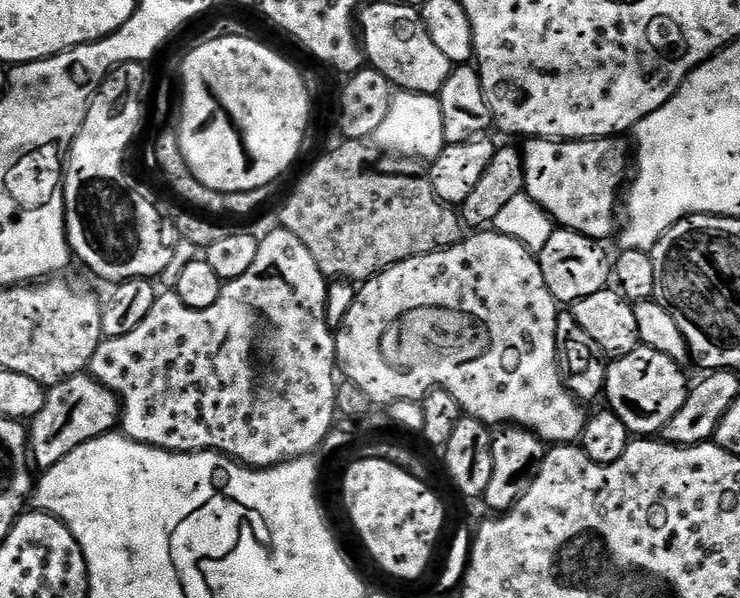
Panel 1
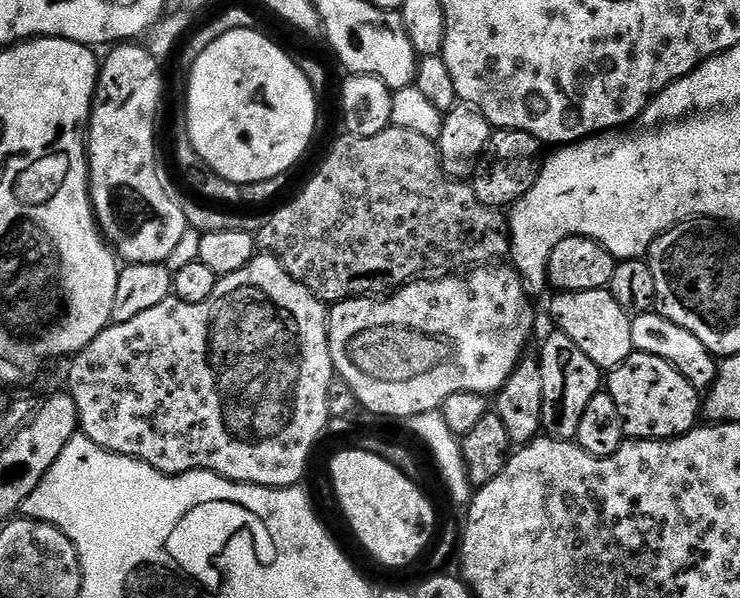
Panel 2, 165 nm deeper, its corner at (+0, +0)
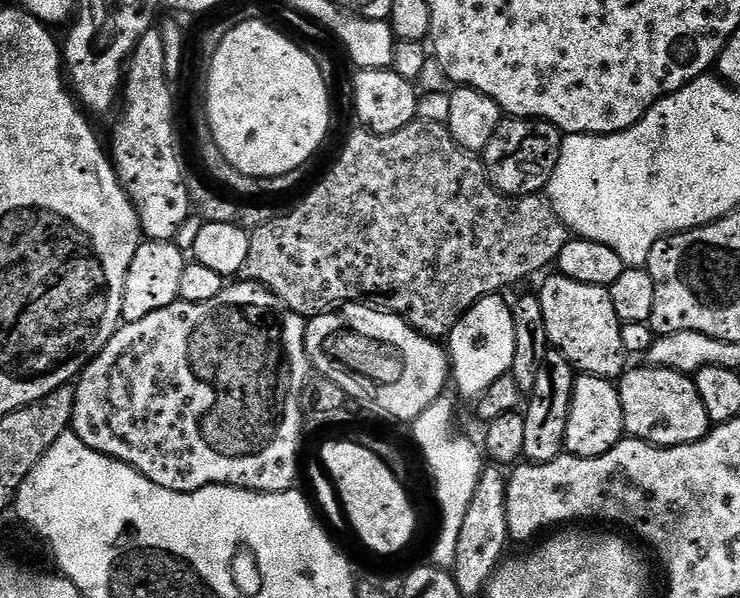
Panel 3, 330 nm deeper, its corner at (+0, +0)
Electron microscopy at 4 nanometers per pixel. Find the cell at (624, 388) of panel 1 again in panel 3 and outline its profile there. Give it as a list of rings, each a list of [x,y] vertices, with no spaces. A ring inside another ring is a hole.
[[[629,367],[618,381],[625,433],[631,439],[657,444],[659,448],[673,448],[702,439],[710,430],[710,421],[695,379],[687,372],[643,367]]]

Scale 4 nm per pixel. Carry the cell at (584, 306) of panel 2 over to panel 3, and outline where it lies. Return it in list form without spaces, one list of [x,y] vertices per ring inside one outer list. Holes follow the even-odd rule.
[[[559,274],[547,276],[543,277],[544,285],[538,289],[538,295],[549,345],[563,354],[577,373],[619,381],[626,371],[626,353],[622,325],[618,314],[614,314],[614,302],[610,302],[608,290],[602,286],[586,286],[586,282],[574,282],[574,278]]]

